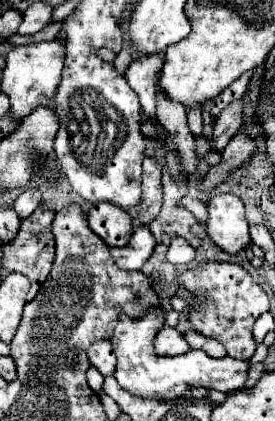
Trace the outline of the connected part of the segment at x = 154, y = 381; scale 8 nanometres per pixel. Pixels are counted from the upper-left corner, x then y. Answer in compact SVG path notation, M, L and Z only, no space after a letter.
M159 303L153 309L149 309L143 317L129 317L121 315L115 327L115 333L111 337L115 355L117 355L117 369L115 369L115 379L119 385L145 399L179 399L183 397L185 389L189 387L205 387L205 389L217 389L223 393L231 393L237 389L243 389L243 383L247 379L249 363L239 361L233 357L225 357L221 361L211 359L207 353L201 351L189 351L181 357L161 357L157 355L153 347L153 339L163 325L166 318L165 307Z

